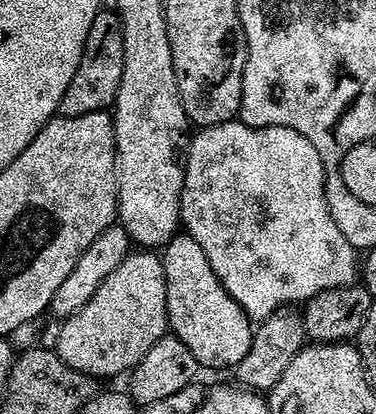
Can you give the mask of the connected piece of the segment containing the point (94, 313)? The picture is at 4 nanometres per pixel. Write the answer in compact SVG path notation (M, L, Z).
M153 252L126 253L125 259L99 284L95 296L60 323L55 349L63 361L94 380L132 371L151 352L151 344L167 333L165 263Z

